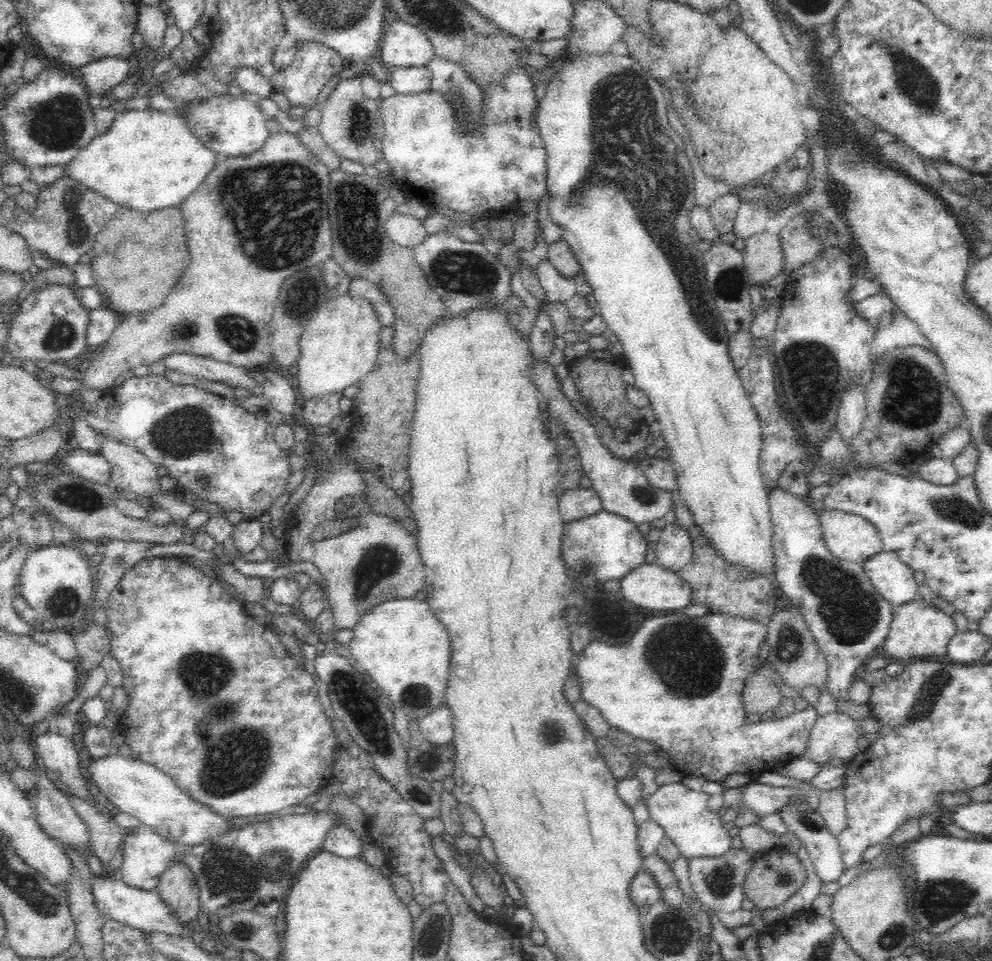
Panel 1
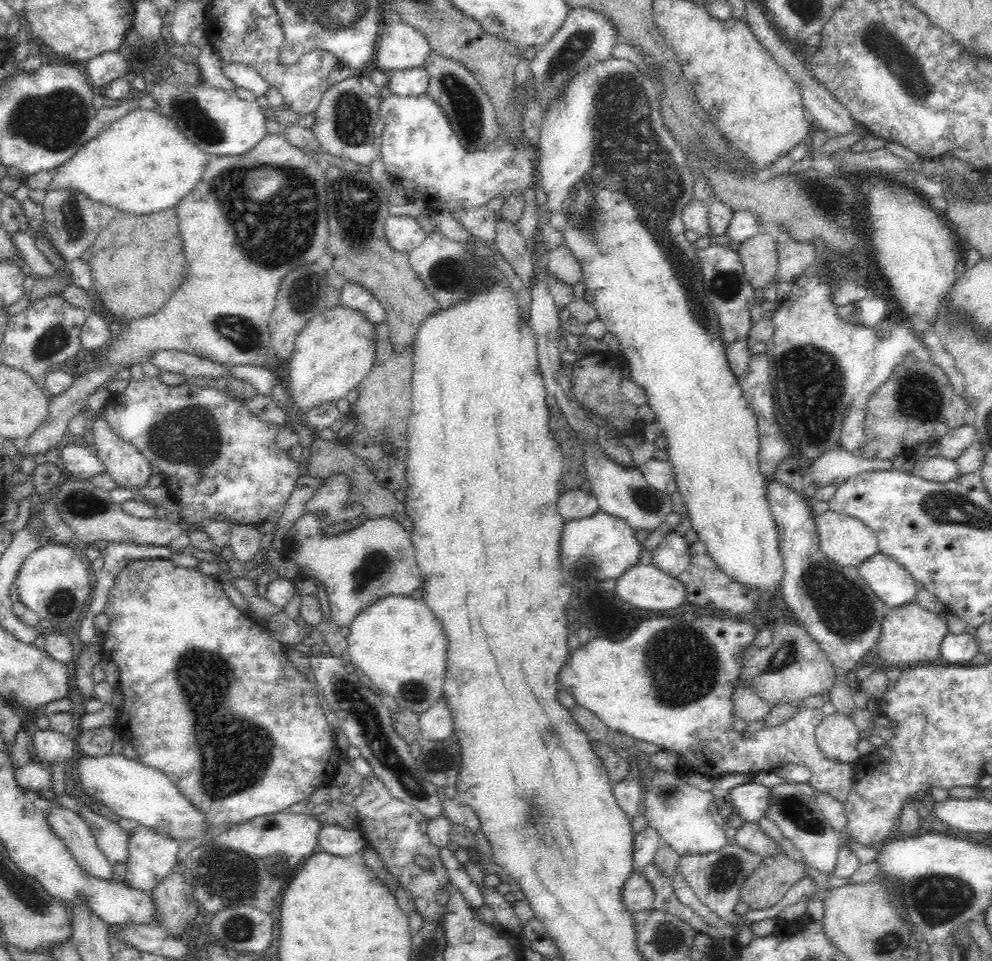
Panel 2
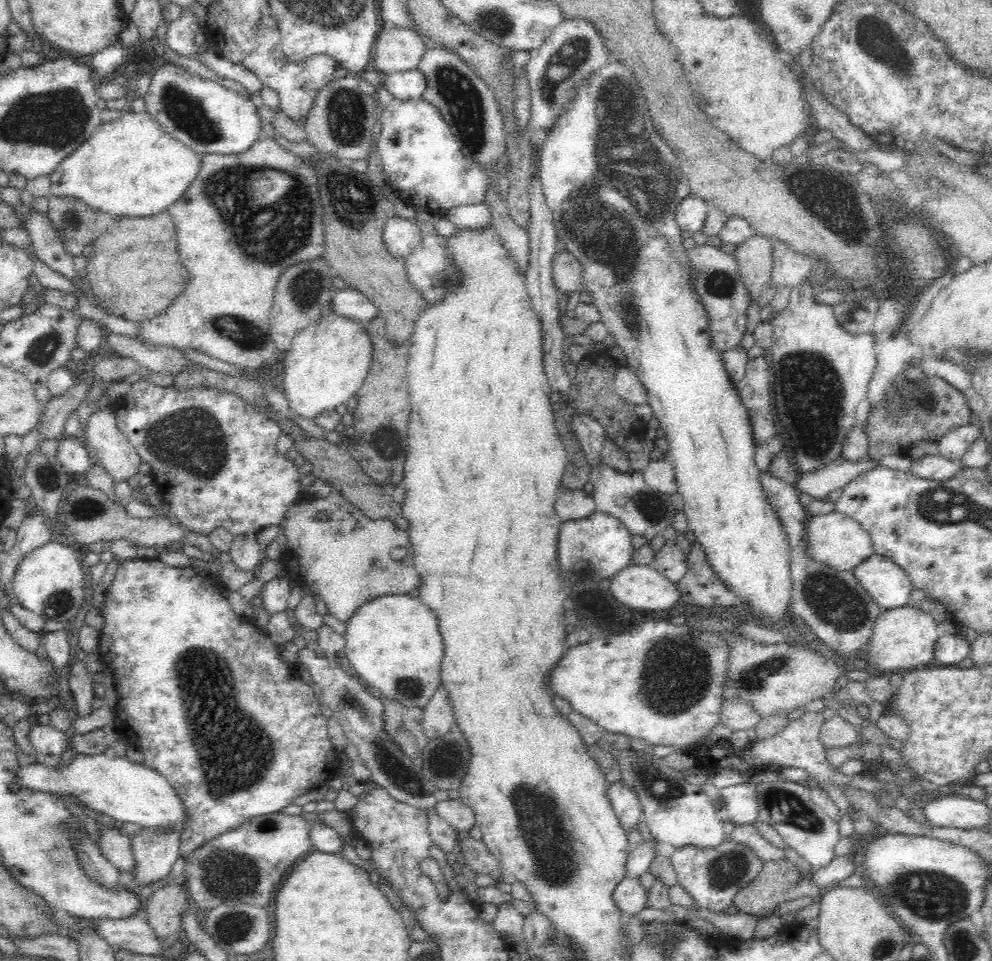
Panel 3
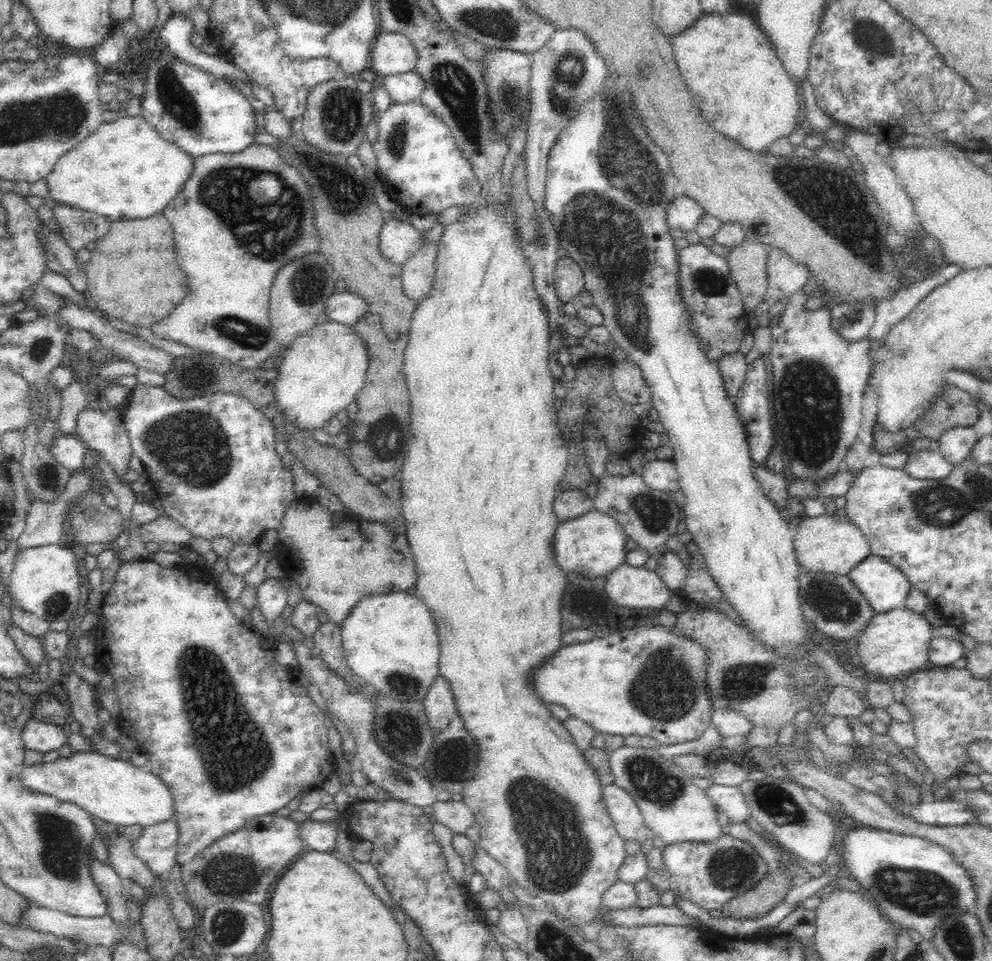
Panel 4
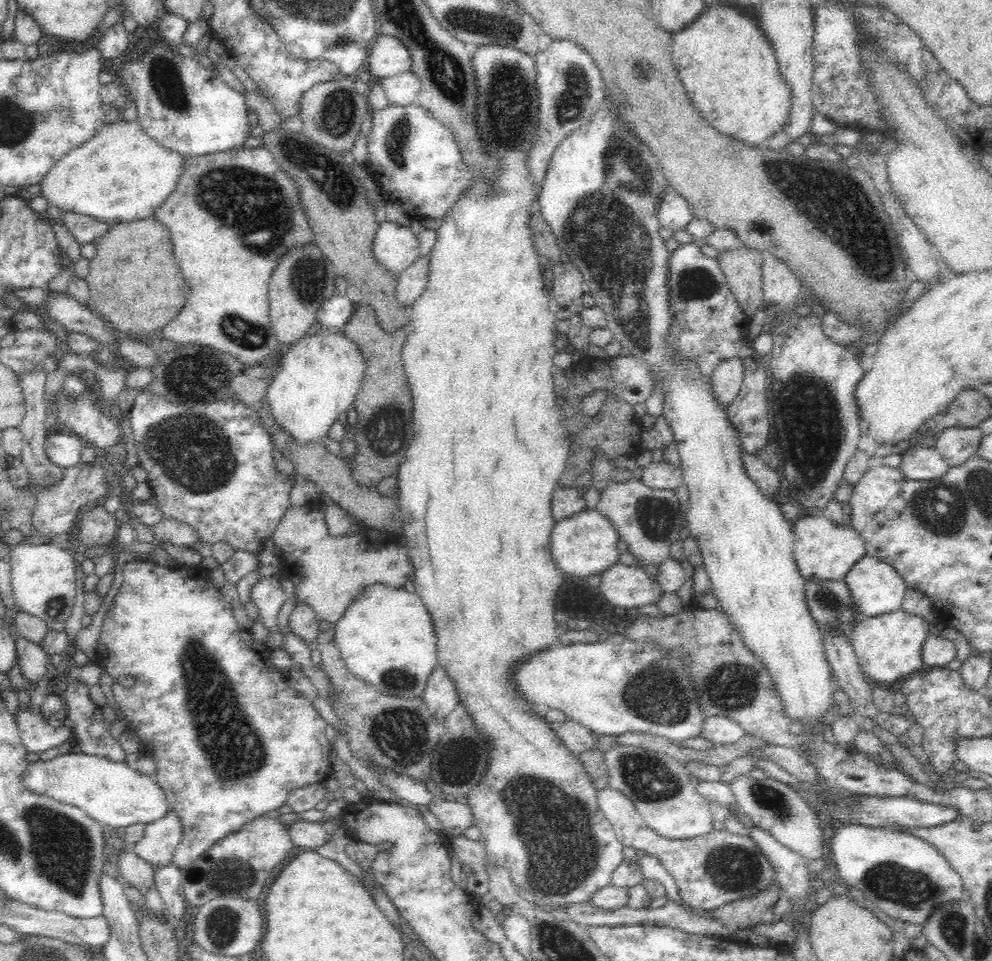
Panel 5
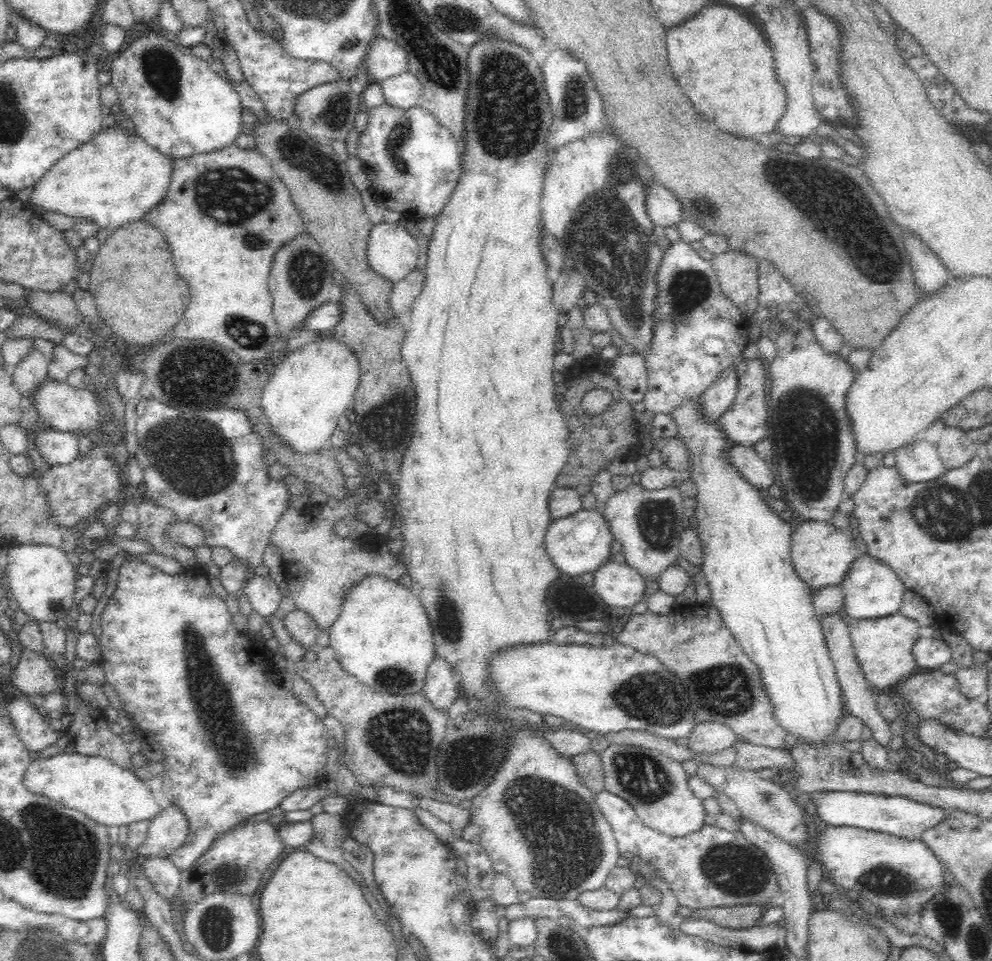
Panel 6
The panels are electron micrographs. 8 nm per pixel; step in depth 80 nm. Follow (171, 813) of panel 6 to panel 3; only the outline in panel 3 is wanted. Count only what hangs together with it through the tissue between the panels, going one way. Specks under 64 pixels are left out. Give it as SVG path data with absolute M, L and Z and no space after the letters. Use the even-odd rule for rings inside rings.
M144 828L146 833L141 842L138 835L131 838L133 854L132 876L140 888L160 882L172 872L174 862L180 857L180 833L162 829ZM143 846L143 848L139 848Z

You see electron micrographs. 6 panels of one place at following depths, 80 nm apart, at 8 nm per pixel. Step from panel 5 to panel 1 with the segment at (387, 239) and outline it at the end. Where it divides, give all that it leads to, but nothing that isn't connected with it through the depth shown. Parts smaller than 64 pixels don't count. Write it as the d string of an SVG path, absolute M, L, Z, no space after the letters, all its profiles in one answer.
M396 212L388 218L385 230L390 240L403 247L414 248L428 236L423 220L414 218L412 214L402 214L402 212Z

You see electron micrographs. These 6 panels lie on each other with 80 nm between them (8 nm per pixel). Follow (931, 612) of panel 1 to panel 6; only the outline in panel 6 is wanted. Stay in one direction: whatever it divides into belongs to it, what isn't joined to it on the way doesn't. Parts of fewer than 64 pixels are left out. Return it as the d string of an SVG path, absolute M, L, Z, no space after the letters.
M898 611L880 618L851 620L848 625L852 646L860 668L868 683L876 691L893 691L896 684L905 677L920 671L914 656L915 644L921 638L918 621L908 618Z

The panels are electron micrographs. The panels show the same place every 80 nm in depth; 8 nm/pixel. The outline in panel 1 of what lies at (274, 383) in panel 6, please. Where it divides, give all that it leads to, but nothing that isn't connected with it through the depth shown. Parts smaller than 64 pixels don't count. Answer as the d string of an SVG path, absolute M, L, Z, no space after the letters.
M346 292L327 298L308 320L300 336L302 352L295 376L299 401L330 391L344 392L365 377L378 361L380 332L384 327L374 303L368 297Z

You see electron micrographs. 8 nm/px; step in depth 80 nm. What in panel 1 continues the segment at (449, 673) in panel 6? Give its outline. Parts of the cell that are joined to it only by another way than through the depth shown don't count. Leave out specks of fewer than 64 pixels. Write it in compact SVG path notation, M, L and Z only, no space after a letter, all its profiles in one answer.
M446 705L418 720L424 741L434 746L452 745L454 739L453 717Z

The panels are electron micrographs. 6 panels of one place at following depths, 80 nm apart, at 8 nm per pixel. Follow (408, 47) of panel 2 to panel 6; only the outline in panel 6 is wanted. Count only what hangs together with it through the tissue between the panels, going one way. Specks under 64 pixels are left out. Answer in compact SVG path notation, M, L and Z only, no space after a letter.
M376 35L367 51L364 68L370 81L377 82L408 73L406 51L396 41Z

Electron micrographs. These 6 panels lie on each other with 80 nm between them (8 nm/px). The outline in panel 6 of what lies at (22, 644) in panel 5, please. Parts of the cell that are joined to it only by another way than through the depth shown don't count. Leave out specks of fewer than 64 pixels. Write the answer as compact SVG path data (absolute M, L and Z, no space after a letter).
M24 647L24 650L20 651L19 663L10 674L11 684L20 689L26 697L45 697L48 693L58 690L58 675L53 664L49 655Z

